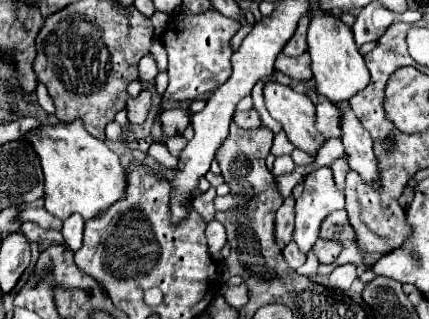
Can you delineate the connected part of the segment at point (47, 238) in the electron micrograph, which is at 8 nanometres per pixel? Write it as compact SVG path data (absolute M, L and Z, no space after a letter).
M25 222L21 226L21 234L27 236L29 242L37 242L37 244L60 244L68 248L61 232L55 230L43 230L41 226L37 226L35 222Z

